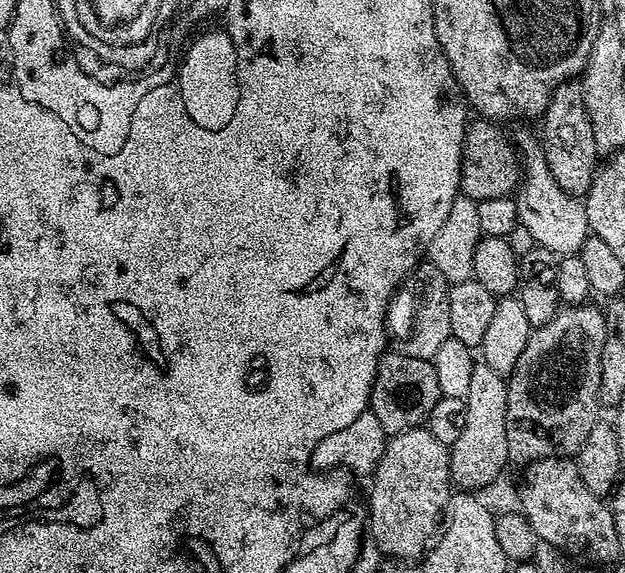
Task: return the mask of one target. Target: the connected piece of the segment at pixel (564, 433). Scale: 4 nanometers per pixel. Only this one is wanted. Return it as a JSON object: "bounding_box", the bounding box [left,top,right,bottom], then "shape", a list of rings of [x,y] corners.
{"bounding_box":[507,303,605,463],"shape":[[[593,303],[570,305],[562,308],[561,312],[555,315],[555,319],[543,323],[543,327],[530,332],[527,339],[527,347],[523,347],[523,355],[519,357],[519,363],[507,377],[507,447],[509,448],[510,462],[525,461],[524,463],[532,463],[534,461],[542,461],[544,457],[563,457],[569,459],[576,455],[579,447],[583,447],[583,443],[587,443],[587,435],[591,431],[591,427],[598,424],[599,421],[599,417],[597,417],[597,409],[599,410],[597,388],[599,387],[599,359],[603,353],[604,342],[605,315],[598,306],[596,309]]]}

